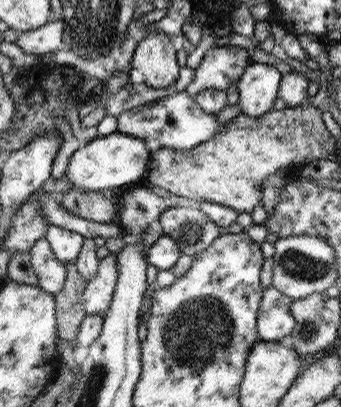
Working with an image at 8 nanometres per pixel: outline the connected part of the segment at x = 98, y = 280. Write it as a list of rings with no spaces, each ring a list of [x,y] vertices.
[[[109,254],[105,259],[99,261],[96,274],[86,282],[82,295],[80,307],[83,313],[105,316],[114,297],[118,273],[118,257],[116,254]]]

